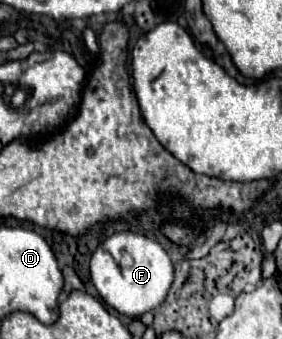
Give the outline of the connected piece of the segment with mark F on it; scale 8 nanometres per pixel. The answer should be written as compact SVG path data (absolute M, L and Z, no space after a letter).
M121 231L107 237L91 257L91 281L101 299L117 313L127 317L141 317L147 311L157 309L173 283L173 263L167 251L145 235L133 231Z

